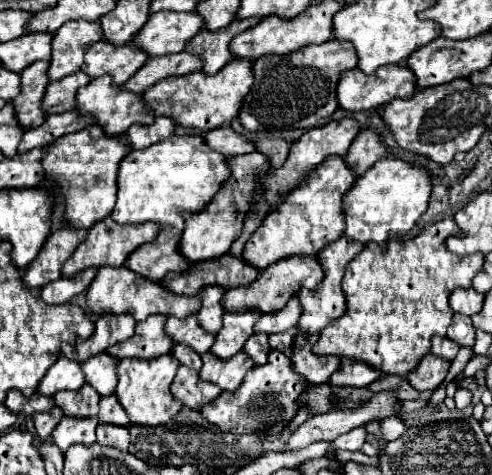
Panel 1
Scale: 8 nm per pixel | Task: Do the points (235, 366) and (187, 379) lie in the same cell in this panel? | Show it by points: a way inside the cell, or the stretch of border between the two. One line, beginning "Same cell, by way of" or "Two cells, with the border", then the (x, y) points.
Two cells, with the border (199, 372), (200, 379), (206, 380), (210, 383), (214, 383), (214, 385), (220, 387), (220, 389), (223, 392)

